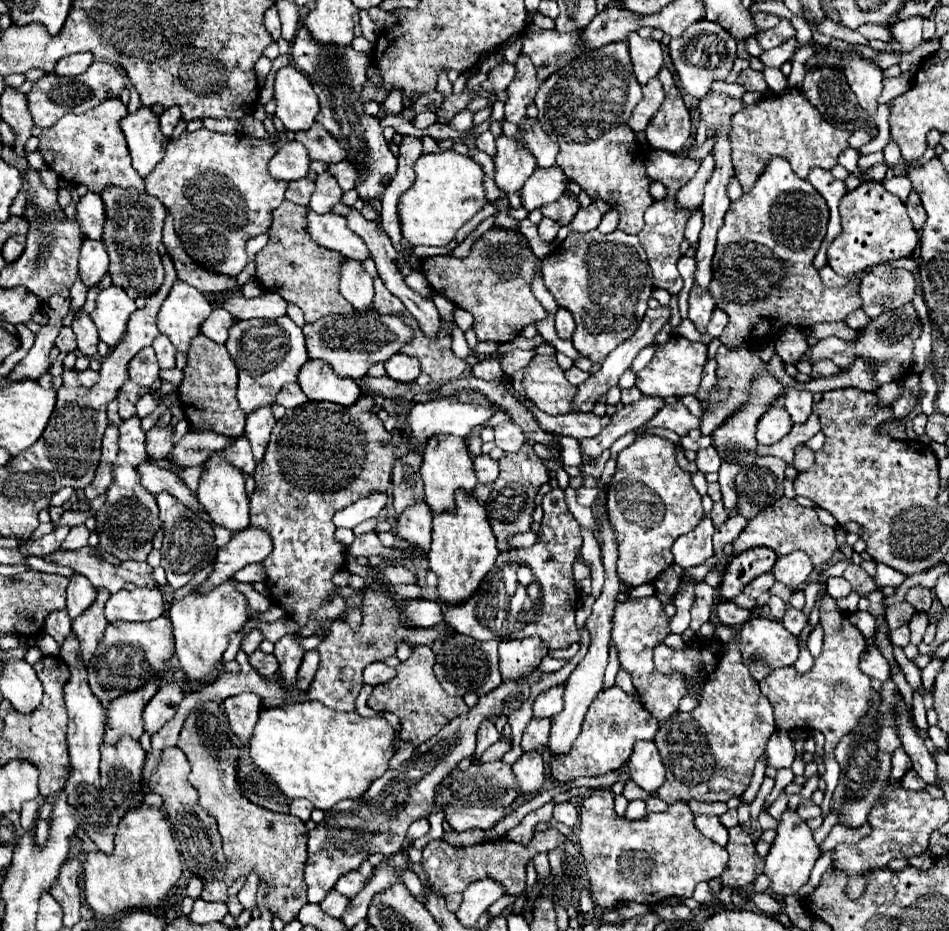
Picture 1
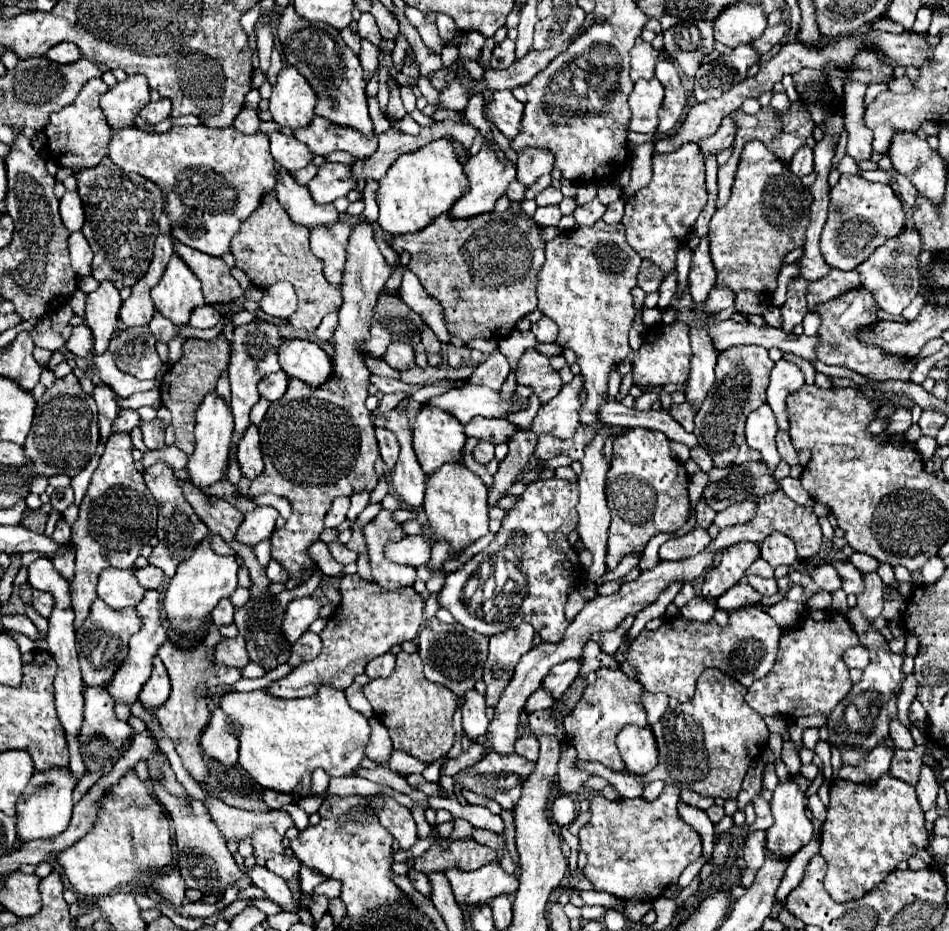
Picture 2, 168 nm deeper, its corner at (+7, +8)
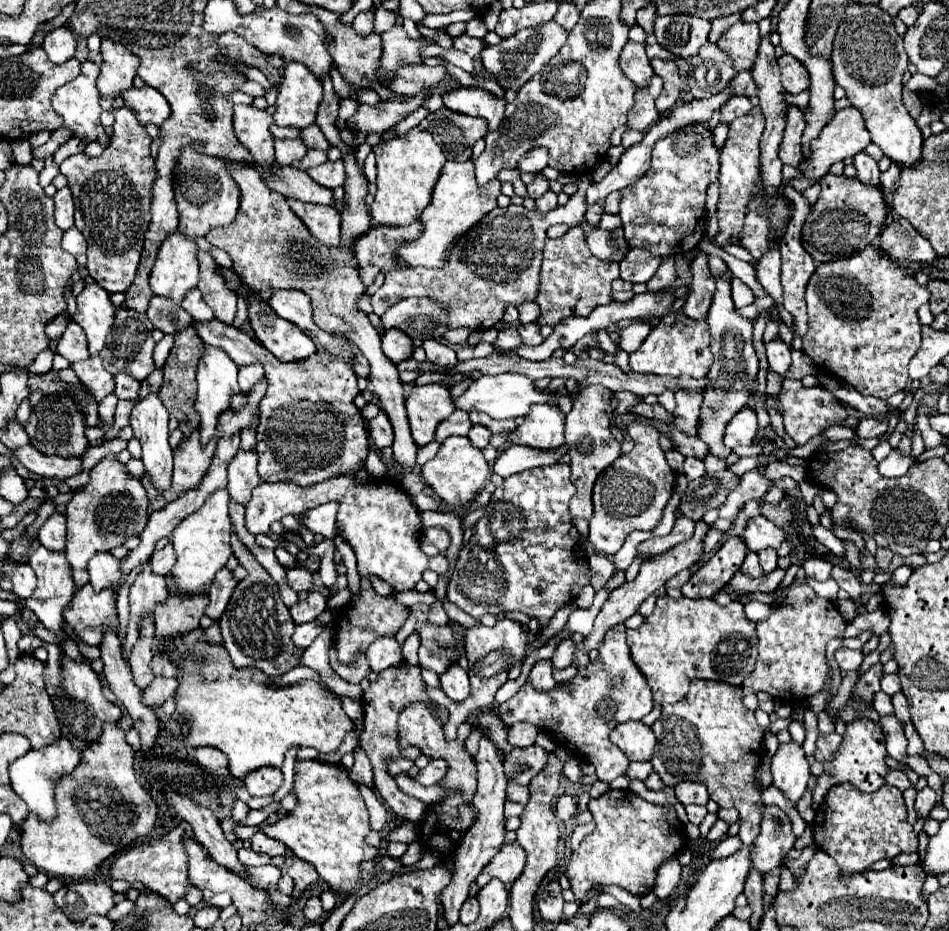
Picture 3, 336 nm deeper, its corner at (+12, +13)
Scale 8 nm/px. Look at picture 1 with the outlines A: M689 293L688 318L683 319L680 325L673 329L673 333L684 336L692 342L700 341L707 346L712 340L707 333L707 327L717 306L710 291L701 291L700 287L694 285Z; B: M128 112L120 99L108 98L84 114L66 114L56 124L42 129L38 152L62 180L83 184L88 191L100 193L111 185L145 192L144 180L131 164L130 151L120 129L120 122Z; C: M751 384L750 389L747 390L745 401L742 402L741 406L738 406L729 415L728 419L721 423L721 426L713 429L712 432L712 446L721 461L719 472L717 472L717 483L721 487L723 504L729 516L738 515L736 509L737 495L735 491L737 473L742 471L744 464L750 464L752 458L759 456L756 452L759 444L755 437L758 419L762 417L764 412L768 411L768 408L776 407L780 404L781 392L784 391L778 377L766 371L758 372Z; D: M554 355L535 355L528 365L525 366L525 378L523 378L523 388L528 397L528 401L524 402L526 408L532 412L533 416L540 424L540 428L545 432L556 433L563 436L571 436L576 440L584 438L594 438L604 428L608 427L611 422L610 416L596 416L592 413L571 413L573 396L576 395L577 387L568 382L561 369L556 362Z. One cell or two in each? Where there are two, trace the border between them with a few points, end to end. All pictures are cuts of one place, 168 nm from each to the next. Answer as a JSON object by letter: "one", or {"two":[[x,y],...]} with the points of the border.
{"A":{"two":[[688,317],[701,333],[706,333]]},"B":"one","C":"one","D":{"two":[[528,401],[530,400],[541,411],[549,415],[570,413]]}}

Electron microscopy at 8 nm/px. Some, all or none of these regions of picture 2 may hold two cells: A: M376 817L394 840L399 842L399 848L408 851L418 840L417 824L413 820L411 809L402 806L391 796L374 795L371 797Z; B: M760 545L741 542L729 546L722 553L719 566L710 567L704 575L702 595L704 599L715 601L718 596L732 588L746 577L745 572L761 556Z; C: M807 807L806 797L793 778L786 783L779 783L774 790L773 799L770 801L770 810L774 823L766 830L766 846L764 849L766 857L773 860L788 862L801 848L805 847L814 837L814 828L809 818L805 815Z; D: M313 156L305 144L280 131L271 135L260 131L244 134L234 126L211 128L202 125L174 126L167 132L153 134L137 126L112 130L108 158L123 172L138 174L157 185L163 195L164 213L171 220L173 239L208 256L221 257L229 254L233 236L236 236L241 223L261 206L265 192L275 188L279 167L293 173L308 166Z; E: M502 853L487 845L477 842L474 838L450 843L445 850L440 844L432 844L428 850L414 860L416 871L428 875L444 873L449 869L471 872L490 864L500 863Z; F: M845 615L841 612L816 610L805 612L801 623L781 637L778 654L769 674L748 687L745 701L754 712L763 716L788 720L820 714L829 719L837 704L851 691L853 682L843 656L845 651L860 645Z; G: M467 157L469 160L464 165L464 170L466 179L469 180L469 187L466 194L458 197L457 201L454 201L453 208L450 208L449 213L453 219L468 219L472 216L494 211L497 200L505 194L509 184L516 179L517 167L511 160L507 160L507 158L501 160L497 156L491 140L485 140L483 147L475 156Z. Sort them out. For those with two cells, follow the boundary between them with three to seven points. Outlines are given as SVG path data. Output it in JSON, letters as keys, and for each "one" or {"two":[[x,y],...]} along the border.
{"A":"one","B":"one","C":"one","D":{"two":[[270,135],[269,151],[279,166]]},"E":"one","F":"one","G":"one"}

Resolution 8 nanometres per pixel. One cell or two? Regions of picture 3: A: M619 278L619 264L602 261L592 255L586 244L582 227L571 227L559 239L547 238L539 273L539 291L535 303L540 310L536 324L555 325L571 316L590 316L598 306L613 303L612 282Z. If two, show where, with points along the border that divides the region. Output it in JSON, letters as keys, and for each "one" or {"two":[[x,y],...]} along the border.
{"A":"one"}

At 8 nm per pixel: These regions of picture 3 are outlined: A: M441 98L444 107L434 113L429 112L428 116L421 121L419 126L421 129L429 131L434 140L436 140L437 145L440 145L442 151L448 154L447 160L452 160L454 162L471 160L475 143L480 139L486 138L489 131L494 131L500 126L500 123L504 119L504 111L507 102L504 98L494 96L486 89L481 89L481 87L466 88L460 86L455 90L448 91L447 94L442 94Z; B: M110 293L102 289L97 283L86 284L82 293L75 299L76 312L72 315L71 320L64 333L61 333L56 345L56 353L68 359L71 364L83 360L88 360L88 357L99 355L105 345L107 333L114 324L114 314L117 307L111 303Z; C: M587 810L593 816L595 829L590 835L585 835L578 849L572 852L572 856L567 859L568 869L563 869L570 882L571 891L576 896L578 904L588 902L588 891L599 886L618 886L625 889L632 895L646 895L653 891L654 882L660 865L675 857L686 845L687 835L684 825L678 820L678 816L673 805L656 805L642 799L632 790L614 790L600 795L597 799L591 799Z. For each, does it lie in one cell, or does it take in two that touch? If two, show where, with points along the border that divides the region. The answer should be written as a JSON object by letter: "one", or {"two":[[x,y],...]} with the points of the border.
{"A":{"two":[[444,107],[471,116],[480,116],[487,123],[489,130]]},"B":{"two":[[71,320],[83,331],[87,351],[91,355]]},"C":"one"}

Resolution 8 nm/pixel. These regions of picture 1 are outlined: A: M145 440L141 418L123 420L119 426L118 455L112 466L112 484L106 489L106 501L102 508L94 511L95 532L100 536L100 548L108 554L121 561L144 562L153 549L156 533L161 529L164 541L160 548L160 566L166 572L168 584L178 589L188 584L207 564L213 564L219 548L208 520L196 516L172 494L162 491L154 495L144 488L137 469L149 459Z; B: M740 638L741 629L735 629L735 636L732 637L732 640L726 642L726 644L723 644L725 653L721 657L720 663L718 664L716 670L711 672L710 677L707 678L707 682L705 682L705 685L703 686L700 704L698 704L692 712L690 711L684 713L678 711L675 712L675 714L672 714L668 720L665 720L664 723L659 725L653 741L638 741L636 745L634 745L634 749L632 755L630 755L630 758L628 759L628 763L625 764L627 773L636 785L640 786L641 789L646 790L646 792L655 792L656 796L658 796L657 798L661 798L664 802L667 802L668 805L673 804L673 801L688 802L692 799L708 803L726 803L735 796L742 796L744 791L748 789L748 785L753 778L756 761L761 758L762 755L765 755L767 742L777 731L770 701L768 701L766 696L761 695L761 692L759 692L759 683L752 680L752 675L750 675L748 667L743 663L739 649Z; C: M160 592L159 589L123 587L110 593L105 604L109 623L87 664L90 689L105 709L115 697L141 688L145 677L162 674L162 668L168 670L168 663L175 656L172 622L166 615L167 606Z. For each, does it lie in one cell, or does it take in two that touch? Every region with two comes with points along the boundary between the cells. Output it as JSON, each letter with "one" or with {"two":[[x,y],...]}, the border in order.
{"A":{"two":[[156,495],[154,498],[161,528]]},"B":{"two":[[653,740],[664,766],[664,780],[655,791]]},"C":{"two":[[165,614],[151,620],[132,622],[115,619],[109,622]]}}

